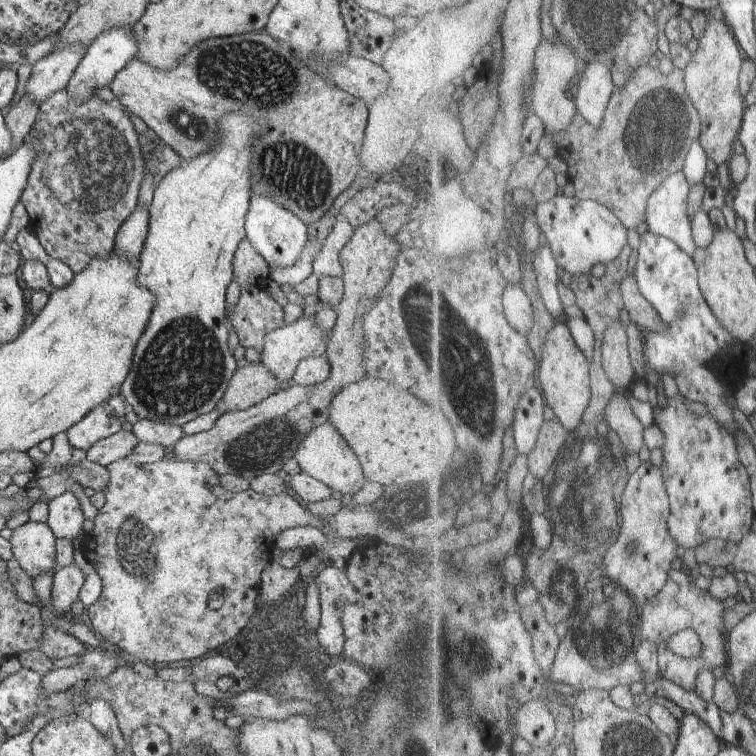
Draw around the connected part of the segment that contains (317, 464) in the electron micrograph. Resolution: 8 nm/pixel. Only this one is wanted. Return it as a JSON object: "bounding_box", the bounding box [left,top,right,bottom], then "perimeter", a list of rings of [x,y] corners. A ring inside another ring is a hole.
{"bounding_box":[294,422,366,496],"perimeter":[[[329,422],[314,427],[299,444],[294,457],[302,472],[329,486],[333,491],[338,490],[343,495],[353,496],[366,481],[359,458],[346,439]]]}

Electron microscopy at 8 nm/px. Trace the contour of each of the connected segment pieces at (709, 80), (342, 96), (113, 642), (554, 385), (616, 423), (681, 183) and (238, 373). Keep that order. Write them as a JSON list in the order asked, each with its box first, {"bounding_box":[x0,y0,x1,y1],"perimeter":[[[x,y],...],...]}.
[{"bounding_box":[687,21,750,164],"perimeter":[[[722,21],[710,22],[709,31],[700,40],[699,50],[693,54],[687,69],[687,91],[691,101],[703,116],[704,132],[701,143],[716,164],[724,164],[735,157],[734,144],[744,126],[745,116],[750,105],[741,89],[741,78],[748,51],[739,41],[729,24]]]},{"bounding_box":[109,30,368,226],"perimeter":[[[266,30],[228,38],[212,38],[204,44],[196,44],[196,48],[192,48],[186,58],[169,71],[161,71],[138,59],[132,59],[116,73],[109,87],[130,114],[140,116],[184,161],[207,153],[217,144],[221,132],[216,118],[220,119],[226,112],[262,114],[260,118],[274,122],[270,124],[268,132],[264,130],[252,146],[250,197],[260,194],[262,197],[270,196],[276,204],[289,210],[307,226],[316,223],[332,208],[338,194],[342,194],[354,182],[361,170],[360,148],[368,107],[360,98],[343,91],[311,70],[292,54],[290,48],[282,46],[273,36],[266,34]]]},{"bounding_box":[82,455,324,666],"perimeter":[[[169,455],[150,464],[136,465],[128,457],[124,457],[112,461],[108,464],[107,469],[109,483],[104,490],[106,503],[98,509],[98,514],[93,520],[94,529],[86,534],[86,542],[82,546],[86,559],[94,565],[102,579],[102,592],[94,604],[85,608],[84,616],[89,628],[105,642],[105,648],[117,654],[125,655],[127,653],[128,661],[130,659],[141,660],[150,666],[176,664],[177,660],[192,660],[198,656],[202,657],[206,652],[230,642],[232,638],[242,632],[243,628],[246,628],[246,624],[258,608],[254,602],[260,593],[262,571],[271,562],[270,551],[275,547],[276,535],[294,527],[313,526],[321,530],[324,528],[324,522],[306,509],[300,500],[295,499],[290,491],[276,496],[266,496],[252,488],[239,493],[231,493],[222,488],[219,481],[220,475],[203,462],[176,460],[175,457]]]},{"bounding_box":[540,320,593,432],"perimeter":[[[567,320],[561,321],[549,334],[544,348],[545,359],[540,364],[540,386],[549,398],[549,406],[572,432],[584,424],[593,401],[593,363],[583,351]]]},{"bounding_box":[607,391,647,453],"perimeter":[[[620,391],[607,408],[607,421],[620,436],[630,453],[640,452],[646,444],[647,424],[636,414],[630,392]]]},{"bounding_box":[648,171,699,257],"perimeter":[[[686,171],[674,173],[668,177],[666,182],[655,192],[651,200],[648,214],[649,230],[660,236],[665,236],[675,240],[686,252],[694,257],[699,251],[699,244],[695,237],[695,223],[691,216],[691,190],[693,184],[688,178]]]},{"bounding_box":[216,363,285,414],"perimeter":[[[250,363],[248,366],[237,368],[216,408],[221,414],[244,410],[262,402],[284,387],[285,384],[281,383],[264,364]]]}]

